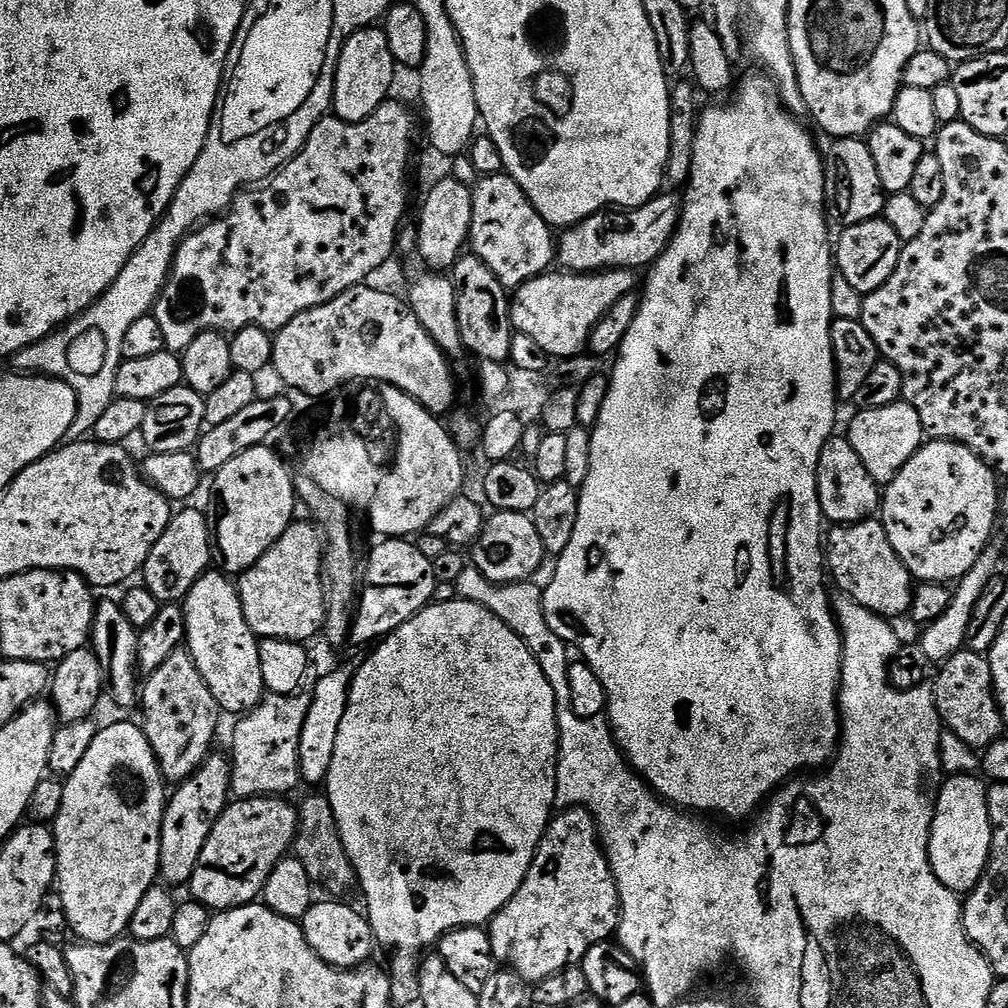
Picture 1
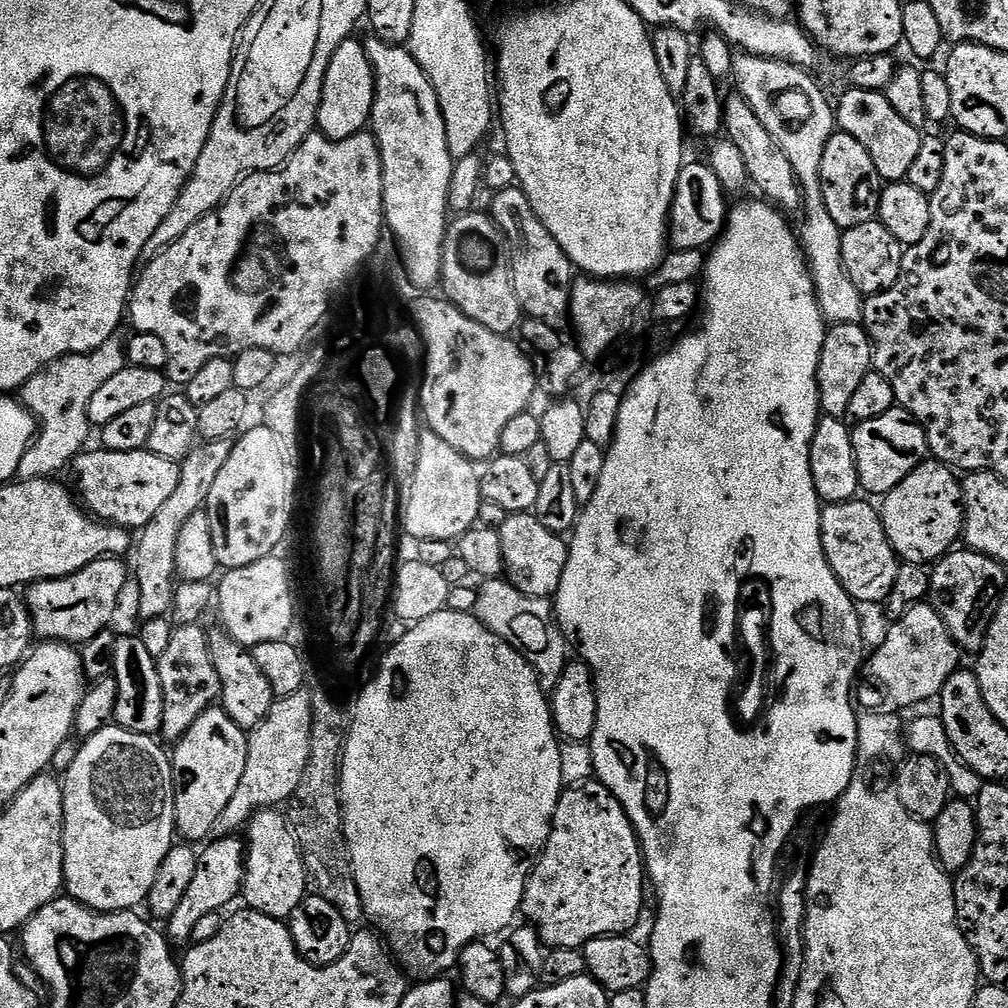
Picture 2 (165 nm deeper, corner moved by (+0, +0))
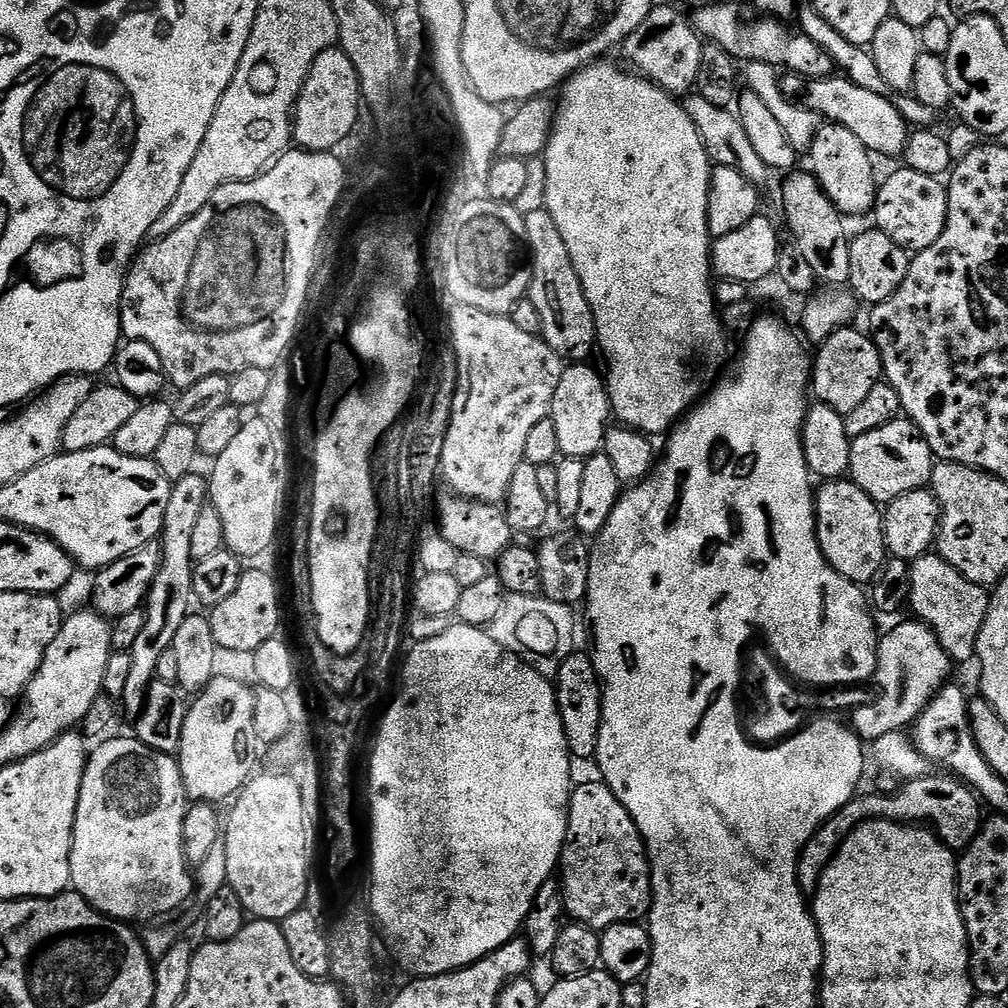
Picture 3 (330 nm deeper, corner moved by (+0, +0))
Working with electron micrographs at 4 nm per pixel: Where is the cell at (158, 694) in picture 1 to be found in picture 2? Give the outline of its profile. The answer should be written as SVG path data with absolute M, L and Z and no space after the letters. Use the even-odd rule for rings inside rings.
M203 623L173 627L166 651L156 657L156 669L162 682L164 699L160 732L168 742L181 740L186 730L190 730L190 726L198 722L201 714L220 699L220 679L218 670L214 670L214 658L210 654L209 629L204 627Z

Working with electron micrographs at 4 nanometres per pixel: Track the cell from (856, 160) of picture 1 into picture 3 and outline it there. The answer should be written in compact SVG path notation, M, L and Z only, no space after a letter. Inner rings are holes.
M821 123L818 134L806 153L806 159L812 163L810 172L820 184L821 190L845 217L867 216L875 209L878 176L876 180L876 168L872 165L873 153L869 152L868 147L856 135L850 134L846 126Z

